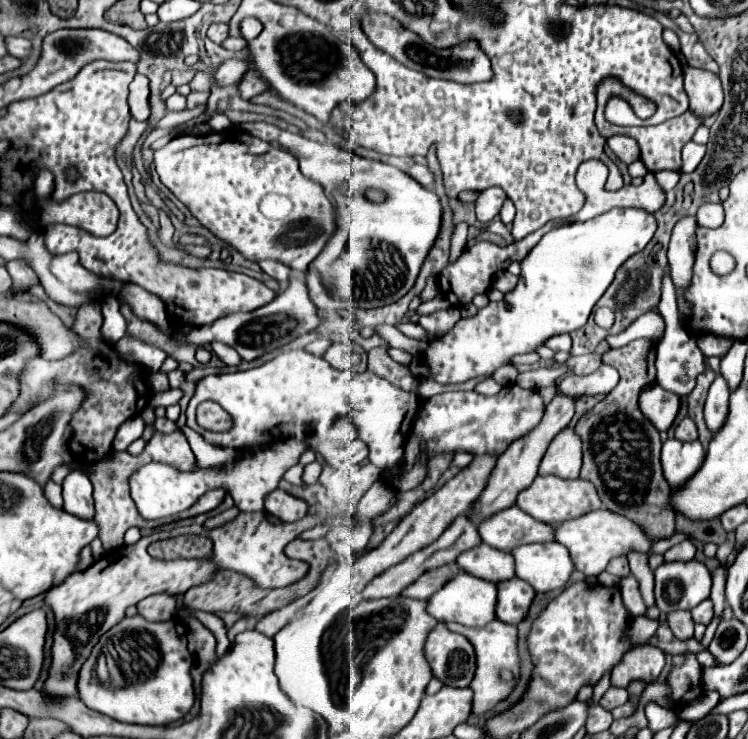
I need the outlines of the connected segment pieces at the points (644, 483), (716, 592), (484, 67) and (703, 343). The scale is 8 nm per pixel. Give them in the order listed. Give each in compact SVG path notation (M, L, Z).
M634 340L618 350L608 350L602 360L620 372L620 382L604 400L578 420L574 432L582 438L584 452L580 476L596 484L600 500L608 510L636 520L652 540L658 540L674 534L676 512L672 512L670 506L672 488L662 474L662 442L658 430L638 408L638 394L642 388L656 382L654 358L656 346L650 340Z
M718 568L718 570L712 574L712 578L714 578L714 582L712 582L712 594L710 594L710 598L712 598L712 602L714 602L714 614L720 618L722 610L724 610L724 606L726 606L726 600L724 600L724 582L726 582L726 578L724 578L724 568Z
M370 12L362 18L362 28L374 46L378 46L386 54L394 56L406 68L424 72L430 78L444 78L444 80L452 80L452 82L460 82L460 84L474 84L474 82L484 82L484 80L492 78L490 60L488 60L486 52L480 48L476 38L468 38L452 48L434 48L432 44L424 42L418 34L402 28L402 24L396 22L392 16L374 14L374 12Z
M704 336L704 340L698 340L698 348L706 356L718 356L722 358L732 346L732 340L716 340L716 336Z

